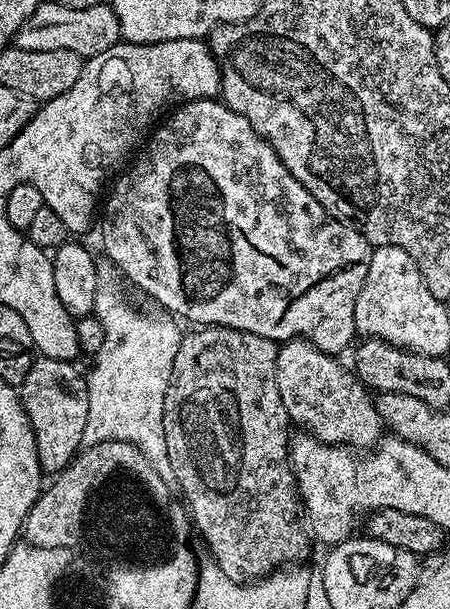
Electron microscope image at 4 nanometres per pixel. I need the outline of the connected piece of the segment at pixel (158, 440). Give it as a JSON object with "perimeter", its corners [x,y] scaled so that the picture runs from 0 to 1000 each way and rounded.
{"perimeter":[[[222,429],[216,442],[220,465],[207,522],[220,527],[229,540],[229,557],[220,562],[220,576],[211,581],[202,609],[189,614],[198,673],[189,690],[184,732],[218,736],[227,726],[284,726],[316,742],[344,772],[378,773],[367,736],[362,672],[371,632],[384,611],[384,591],[393,591],[400,530],[369,514],[324,516],[291,502],[289,493],[273,484],[276,465],[249,432]]]}

